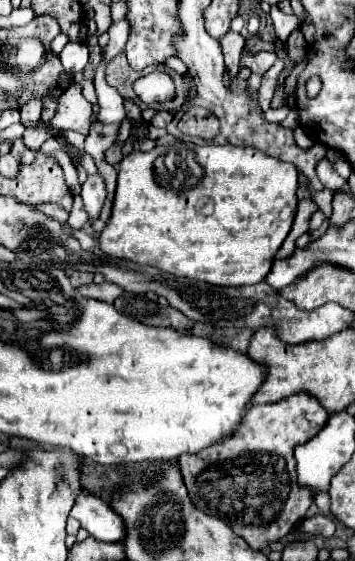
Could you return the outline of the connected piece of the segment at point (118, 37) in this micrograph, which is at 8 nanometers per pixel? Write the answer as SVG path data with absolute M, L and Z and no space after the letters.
M120 20L120 22L110 26L110 30L108 30L110 42L108 42L106 52L104 52L104 62L106 64L110 64L110 60L124 50L124 44L126 44L126 38L128 38L128 30L130 30L130 26L128 26L126 20Z

